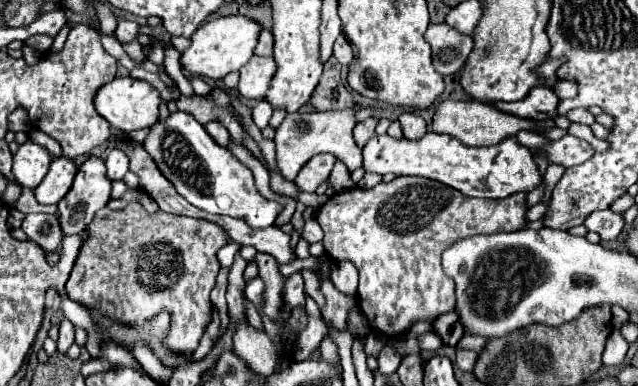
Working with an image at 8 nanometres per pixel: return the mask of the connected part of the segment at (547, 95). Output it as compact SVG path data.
M536 86L522 100L516 100L516 102L492 102L492 106L498 108L500 112L506 112L506 114L512 114L512 116L518 116L518 118L546 120L546 118L556 118L558 96L548 86Z

